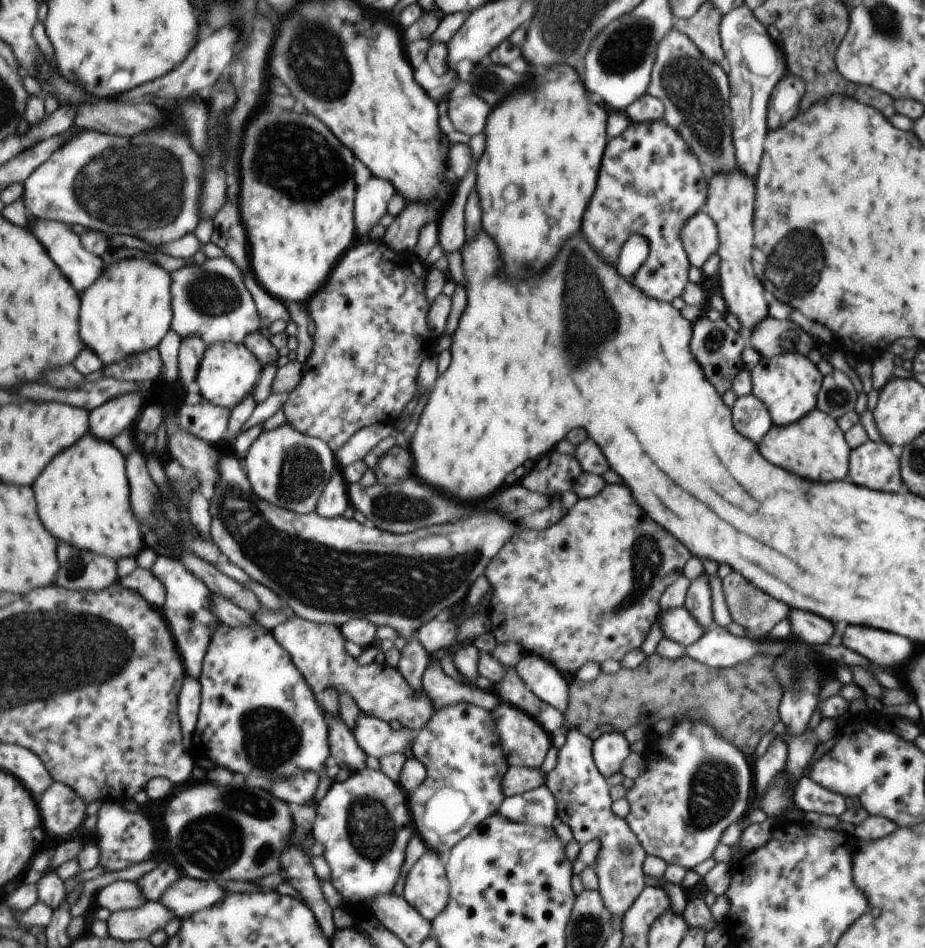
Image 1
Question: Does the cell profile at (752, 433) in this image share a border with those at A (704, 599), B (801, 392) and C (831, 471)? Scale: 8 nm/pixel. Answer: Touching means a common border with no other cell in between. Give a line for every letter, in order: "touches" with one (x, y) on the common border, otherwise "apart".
A: apart
B: touches (764, 406)
C: touches (764, 433)

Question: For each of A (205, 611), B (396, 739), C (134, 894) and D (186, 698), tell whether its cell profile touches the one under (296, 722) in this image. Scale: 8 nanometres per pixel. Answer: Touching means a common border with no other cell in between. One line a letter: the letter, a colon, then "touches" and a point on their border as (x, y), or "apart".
A: touches (208, 649)
B: apart
C: apart
D: touches (199, 712)

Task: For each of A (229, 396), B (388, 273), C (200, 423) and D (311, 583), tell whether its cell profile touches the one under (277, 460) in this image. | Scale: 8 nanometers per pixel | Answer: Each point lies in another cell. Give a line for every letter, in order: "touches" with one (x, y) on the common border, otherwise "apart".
A: apart
B: touches (312, 436)
C: apart
D: touches (273, 503)

